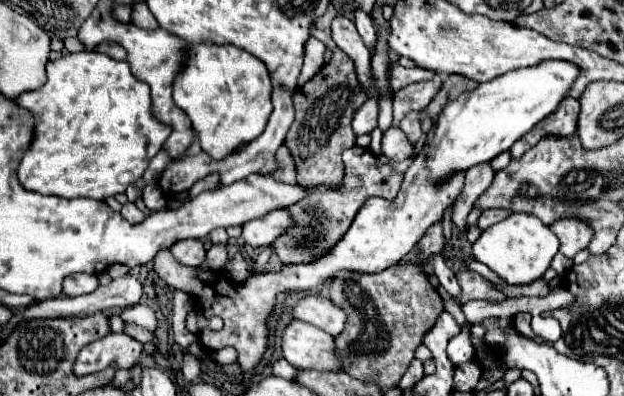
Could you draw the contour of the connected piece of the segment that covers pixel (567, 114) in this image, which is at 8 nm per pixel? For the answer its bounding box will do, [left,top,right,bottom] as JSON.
[509,99,579,157]

